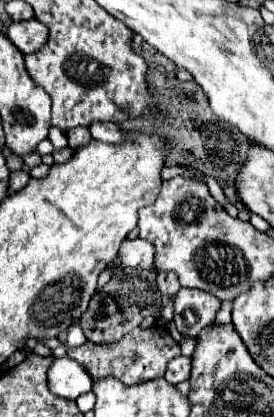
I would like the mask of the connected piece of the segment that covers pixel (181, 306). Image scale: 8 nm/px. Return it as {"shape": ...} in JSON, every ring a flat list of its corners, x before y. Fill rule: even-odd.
{"shape":[[181,288,175,296,173,322,183,336,197,336,207,324,215,320,221,302,213,294,193,288]]}

